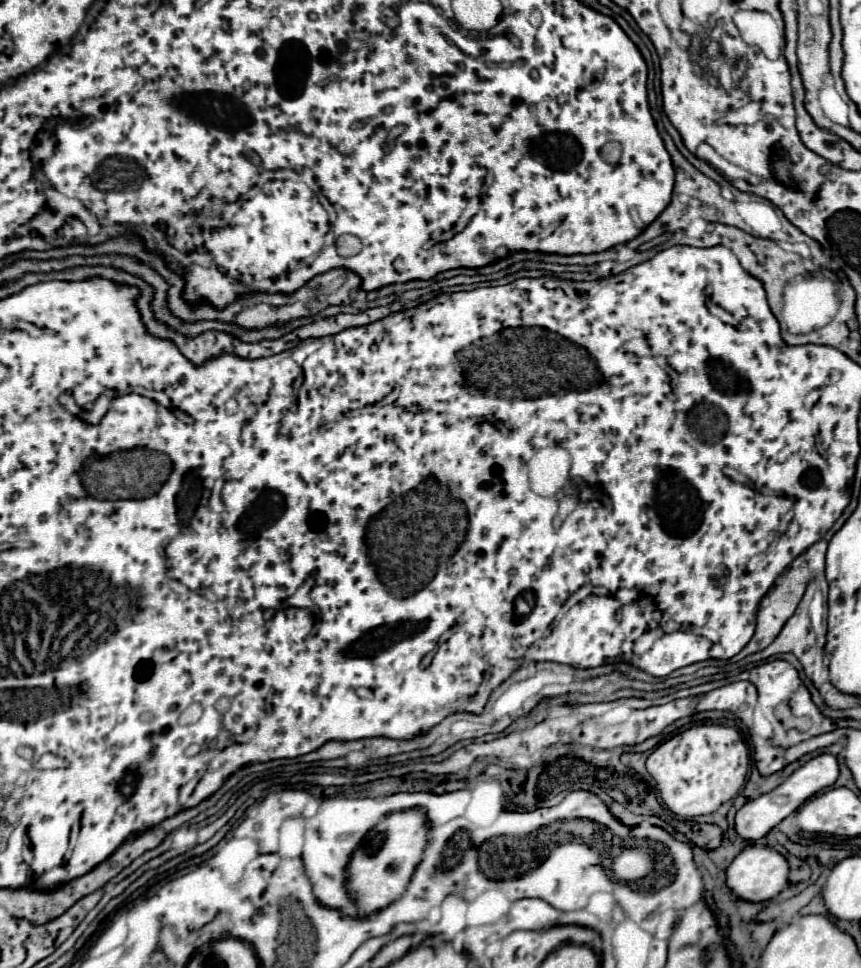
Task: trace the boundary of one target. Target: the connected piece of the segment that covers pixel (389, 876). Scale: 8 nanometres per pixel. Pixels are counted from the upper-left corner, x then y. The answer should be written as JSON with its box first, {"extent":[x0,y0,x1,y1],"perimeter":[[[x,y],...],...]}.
{"extent":[346,810,428,914],"perimeter":[[[402,810],[384,816],[362,838],[362,842],[352,852],[350,862],[346,866],[346,888],[352,894],[354,902],[366,914],[370,914],[398,900],[404,894],[418,862],[422,860],[426,844],[428,844],[428,830],[426,830],[426,816],[422,812]]]}

